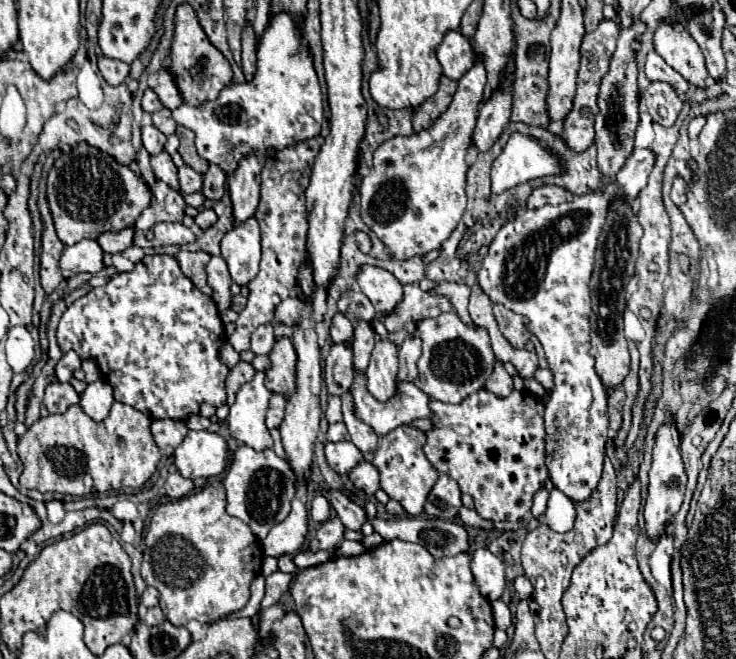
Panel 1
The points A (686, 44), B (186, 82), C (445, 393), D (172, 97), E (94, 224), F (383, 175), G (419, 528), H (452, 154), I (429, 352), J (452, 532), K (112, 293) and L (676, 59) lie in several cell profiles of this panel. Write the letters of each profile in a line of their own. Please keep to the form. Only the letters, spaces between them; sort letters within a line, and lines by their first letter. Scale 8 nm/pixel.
A L
B
C I
D
E
F H
G J
K

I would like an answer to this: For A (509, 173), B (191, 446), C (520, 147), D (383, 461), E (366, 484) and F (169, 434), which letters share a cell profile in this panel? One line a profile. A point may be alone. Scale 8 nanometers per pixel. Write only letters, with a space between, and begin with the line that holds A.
A C
B
D
E
F

